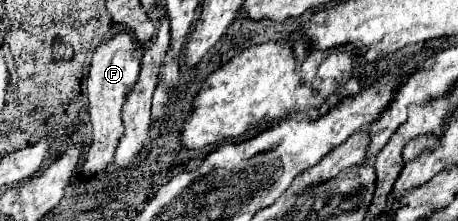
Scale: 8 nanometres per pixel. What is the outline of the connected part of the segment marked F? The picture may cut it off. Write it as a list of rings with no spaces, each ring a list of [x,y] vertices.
[[[118,33],[104,45],[100,45],[94,51],[90,77],[88,77],[88,101],[90,101],[90,123],[92,123],[92,141],[88,145],[88,151],[84,155],[82,173],[86,177],[92,177],[100,171],[104,171],[116,153],[118,141],[124,135],[124,123],[122,123],[122,107],[126,101],[126,93],[138,83],[140,73],[140,59],[142,59],[142,45],[138,45],[128,33]]]

